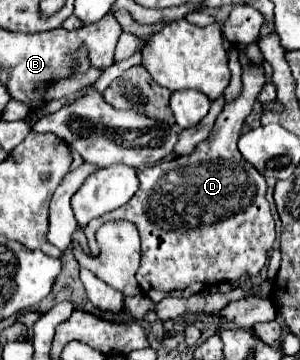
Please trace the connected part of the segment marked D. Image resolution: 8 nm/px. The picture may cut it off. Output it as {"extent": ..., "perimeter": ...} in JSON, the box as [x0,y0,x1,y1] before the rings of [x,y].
{"extent":[85,69,275,303],"perimeter":[[[243,69],[241,79],[241,95],[225,105],[211,137],[201,141],[195,153],[161,161],[139,171],[139,189],[133,199],[85,227],[91,255],[99,255],[95,233],[103,223],[127,219],[137,225],[141,235],[137,283],[155,303],[173,293],[179,297],[195,295],[211,285],[239,279],[245,271],[257,275],[267,263],[267,253],[275,243],[275,223],[265,199],[265,179],[253,165],[243,161],[237,149],[241,125],[257,101],[265,73],[261,69]]]}

